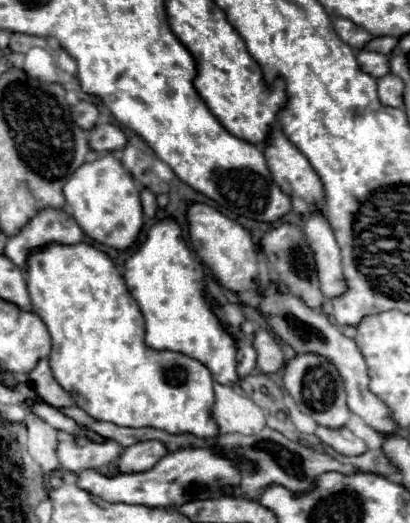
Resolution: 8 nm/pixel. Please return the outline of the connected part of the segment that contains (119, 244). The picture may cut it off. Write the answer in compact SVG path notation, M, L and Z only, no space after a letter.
M106 153L92 163L80 165L64 185L64 197L66 211L94 241L98 241L98 235L108 235L108 243L116 249L128 249L136 241L142 229L142 205L138 187L112 153Z

